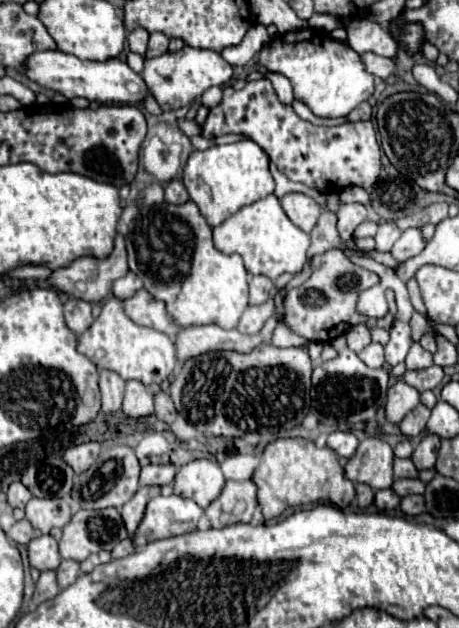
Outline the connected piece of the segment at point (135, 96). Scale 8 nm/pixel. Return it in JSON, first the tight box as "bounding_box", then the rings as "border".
{"bounding_box":[26,51,150,105],"border":[[[40,51],[28,57],[26,75],[42,87],[62,93],[68,99],[84,97],[88,101],[98,103],[126,103],[126,105],[142,105],[142,101],[150,95],[144,79],[134,73],[126,61],[112,57],[108,61],[82,61],[76,55],[68,55],[62,51]]]}

